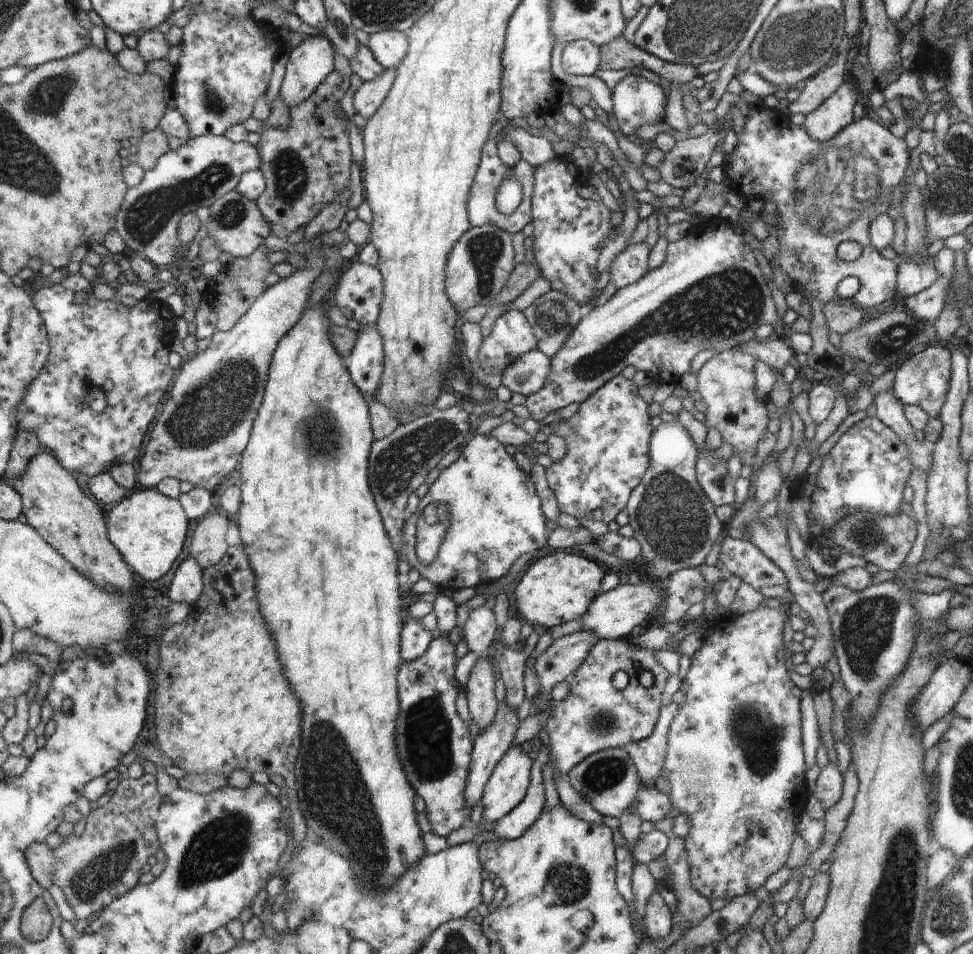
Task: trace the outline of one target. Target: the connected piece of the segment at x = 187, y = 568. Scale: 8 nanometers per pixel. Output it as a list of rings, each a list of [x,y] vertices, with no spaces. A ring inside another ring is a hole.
[[[189,556],[182,561],[174,574],[168,591],[169,600],[190,605],[200,598],[202,589],[202,569],[198,562]]]

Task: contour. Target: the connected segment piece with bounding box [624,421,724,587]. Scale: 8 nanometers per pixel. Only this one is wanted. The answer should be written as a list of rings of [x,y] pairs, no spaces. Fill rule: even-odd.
[[[661,423],[649,442],[650,462],[640,484],[631,492],[624,511],[629,516],[633,538],[641,546],[647,576],[662,587],[679,570],[704,564],[724,524],[714,513],[715,506],[696,478],[697,448],[688,431],[679,423]]]

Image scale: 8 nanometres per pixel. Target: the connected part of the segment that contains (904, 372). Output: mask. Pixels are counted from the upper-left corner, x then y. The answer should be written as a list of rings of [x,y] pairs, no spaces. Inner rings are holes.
[[[939,344],[928,347],[917,354],[905,358],[905,361],[896,370],[892,392],[905,405],[918,405],[926,411],[929,418],[939,418],[944,406],[949,382],[952,374],[951,352]]]

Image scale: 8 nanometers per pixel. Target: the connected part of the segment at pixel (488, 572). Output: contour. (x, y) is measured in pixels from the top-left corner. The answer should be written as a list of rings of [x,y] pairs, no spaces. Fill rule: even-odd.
[[[472,435],[459,451],[452,456],[442,467],[440,475],[430,485],[428,493],[420,499],[418,510],[406,518],[401,530],[401,537],[395,548],[405,554],[411,570],[422,578],[430,580],[441,590],[459,591],[462,588],[478,587],[500,580],[510,572],[516,559],[526,552],[538,550],[546,546],[548,530],[546,530],[546,517],[542,513],[540,497],[536,493],[536,486],[530,474],[524,473],[518,467],[513,456],[504,449],[505,446],[490,435]],[[431,502],[446,503],[451,512],[451,525],[440,545],[436,560],[424,566],[416,554],[417,520],[419,514]]]

